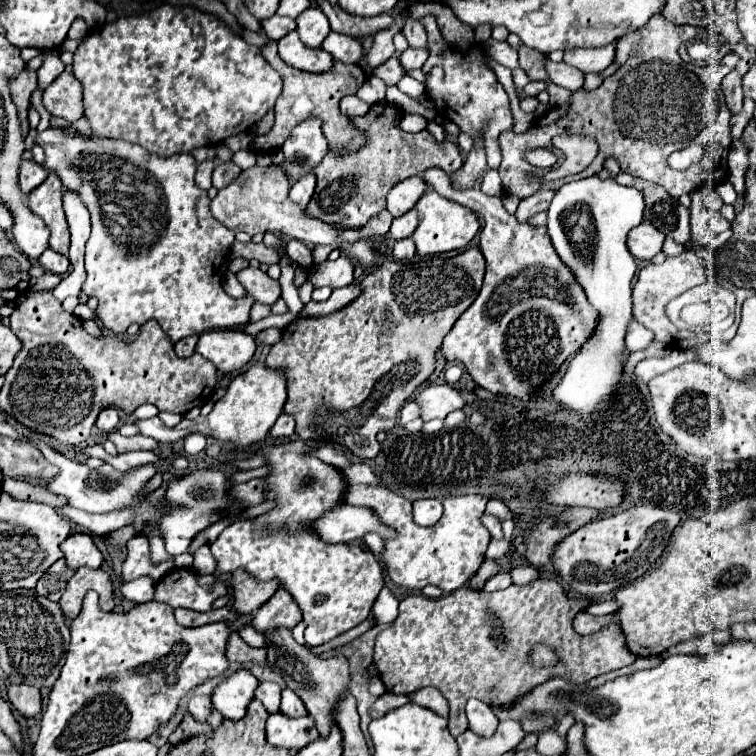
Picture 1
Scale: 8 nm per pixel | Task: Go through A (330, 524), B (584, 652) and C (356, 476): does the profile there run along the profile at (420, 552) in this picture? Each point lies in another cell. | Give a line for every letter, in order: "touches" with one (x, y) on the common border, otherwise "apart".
A: touches (378, 518)
B: touches (455, 589)
C: touches (366, 484)

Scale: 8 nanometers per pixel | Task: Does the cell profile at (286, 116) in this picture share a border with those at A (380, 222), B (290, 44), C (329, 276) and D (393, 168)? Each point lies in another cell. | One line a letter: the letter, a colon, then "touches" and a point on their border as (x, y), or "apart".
A: apart
B: touches (296, 67)
C: apart
D: touches (358, 149)

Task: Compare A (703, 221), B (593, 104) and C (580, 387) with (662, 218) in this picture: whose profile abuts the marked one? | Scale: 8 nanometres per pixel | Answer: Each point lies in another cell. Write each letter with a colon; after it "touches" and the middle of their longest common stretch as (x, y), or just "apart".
A: touches (689, 223)
B: touches (650, 181)
C: touches (639, 191)

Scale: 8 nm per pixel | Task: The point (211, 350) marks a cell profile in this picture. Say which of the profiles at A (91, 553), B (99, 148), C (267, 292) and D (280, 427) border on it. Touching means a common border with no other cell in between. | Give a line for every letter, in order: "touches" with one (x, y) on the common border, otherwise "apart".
A: apart
B: touches (214, 329)
C: apart
D: apart

